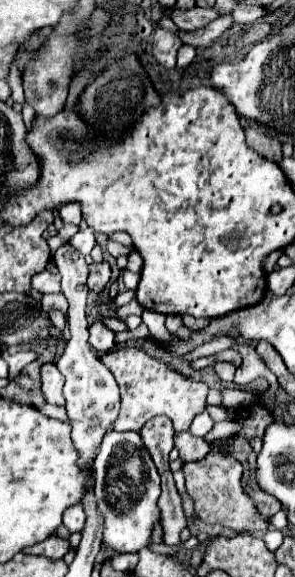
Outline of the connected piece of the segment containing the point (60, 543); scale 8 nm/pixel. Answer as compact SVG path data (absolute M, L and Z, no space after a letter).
M52 535L46 541L42 541L40 545L26 547L22 553L26 553L26 555L42 555L42 557L48 557L52 561L58 561L68 553L68 541L58 539L58 537Z

